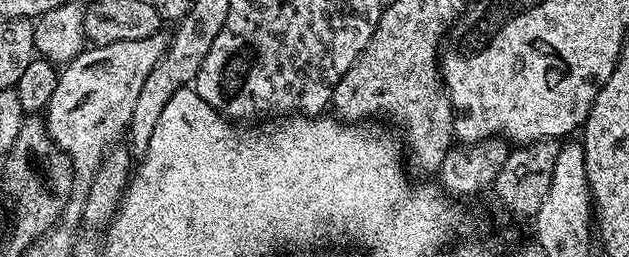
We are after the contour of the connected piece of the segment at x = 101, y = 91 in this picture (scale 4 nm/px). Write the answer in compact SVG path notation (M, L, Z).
M160 31L148 38L90 46L59 71L56 90L52 90L52 98L44 109L44 119L46 131L74 168L75 197L85 197L107 150L115 147L129 129L136 98L140 98L148 74L152 74L152 66L166 52L167 43L167 33Z

